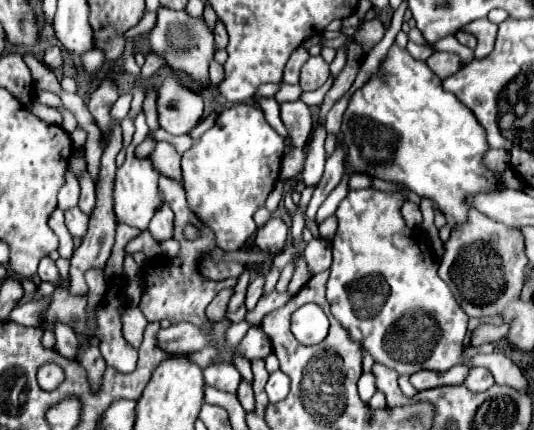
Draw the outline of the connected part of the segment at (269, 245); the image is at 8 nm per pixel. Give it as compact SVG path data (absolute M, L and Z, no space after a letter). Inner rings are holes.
M270 219L262 229L256 231L256 245L266 253L280 253L288 241L288 227L280 219Z

